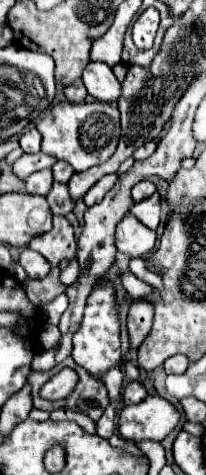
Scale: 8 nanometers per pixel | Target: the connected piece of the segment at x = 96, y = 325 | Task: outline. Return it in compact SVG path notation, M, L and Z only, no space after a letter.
M105 281L103 285L95 285L85 307L85 317L81 329L73 335L73 359L77 365L85 367L93 377L105 383L109 391L109 407L105 409L103 417L97 421L97 435L103 439L109 439L115 433L115 415L119 411L121 399L121 383L123 383L123 371L121 371L121 341L119 341L119 319L115 311L115 285L111 281Z

